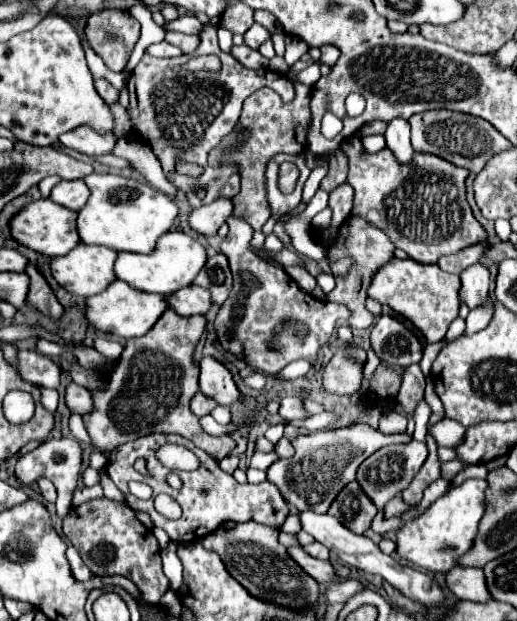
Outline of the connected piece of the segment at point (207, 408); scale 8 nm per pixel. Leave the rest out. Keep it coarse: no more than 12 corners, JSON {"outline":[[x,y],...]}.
{"outline":[[203,393],[191,399],[191,411],[197,417],[209,415],[217,403]]}

